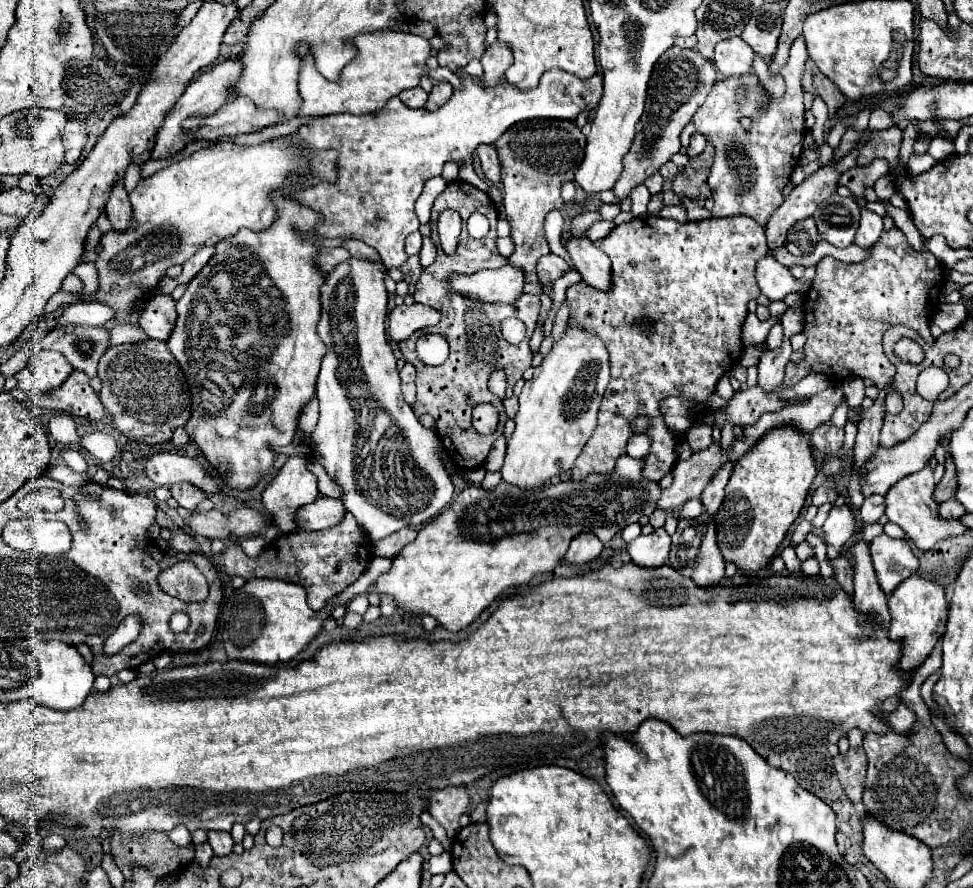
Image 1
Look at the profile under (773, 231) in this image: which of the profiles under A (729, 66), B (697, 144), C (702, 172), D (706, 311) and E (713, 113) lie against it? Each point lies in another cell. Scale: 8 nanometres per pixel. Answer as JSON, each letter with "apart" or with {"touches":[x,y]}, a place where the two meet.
{"A":"apart","B":"apart","C":"apart","D":{"touches":[765,240]},"E":{"touches":[773,212]}}

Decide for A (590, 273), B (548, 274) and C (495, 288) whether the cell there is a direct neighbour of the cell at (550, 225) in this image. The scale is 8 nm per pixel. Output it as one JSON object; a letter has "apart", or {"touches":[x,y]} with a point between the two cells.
{"A":{"touches":[568,253]},"B":{"touches":[561,257]},"C":"apart"}

